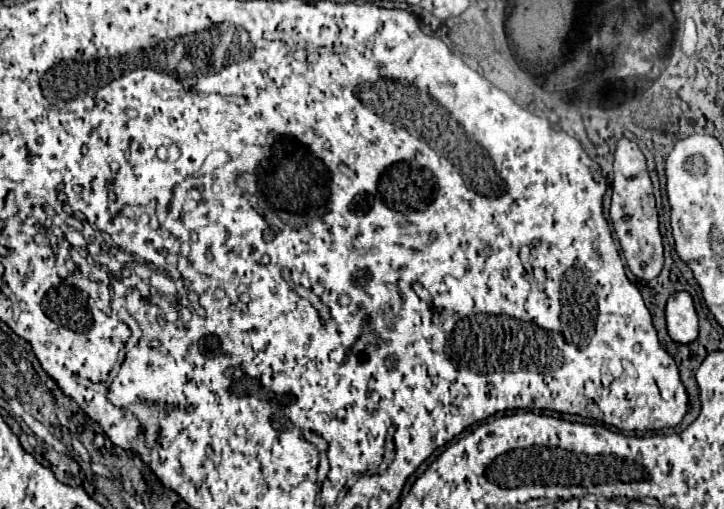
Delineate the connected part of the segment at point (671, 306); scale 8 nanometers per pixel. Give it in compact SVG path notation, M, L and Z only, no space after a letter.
M678 291L666 303L668 335L676 343L692 343L698 337L698 315L690 293Z

